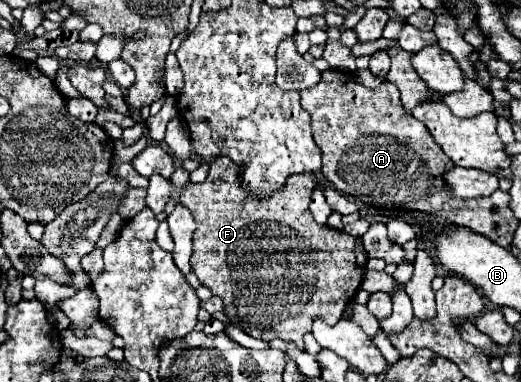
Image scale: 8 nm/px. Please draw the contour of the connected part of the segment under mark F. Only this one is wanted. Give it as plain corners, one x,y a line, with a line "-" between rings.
226,157
214,159
210,161
206,181
198,185
190,183
180,193
180,205
194,215
198,225
194,231
194,253
190,259
192,271
204,287
224,301
224,313
232,325
262,341
282,339
302,345
302,337
312,331
312,319
320,317
328,325
336,325
346,305
360,289
366,273
366,251
362,239
314,221
308,205
312,191
320,185
316,175
292,175
280,191
259,198
241,186
239,177
243,169

